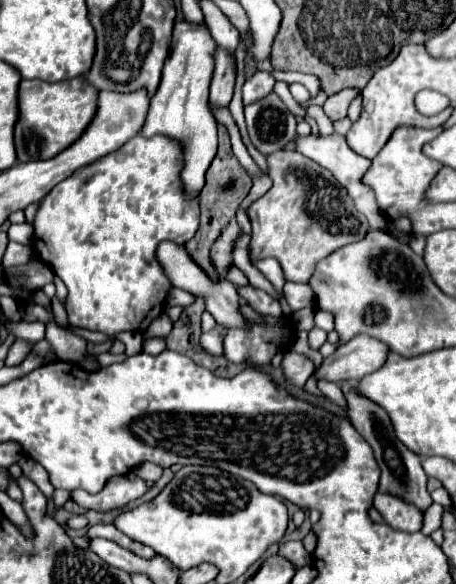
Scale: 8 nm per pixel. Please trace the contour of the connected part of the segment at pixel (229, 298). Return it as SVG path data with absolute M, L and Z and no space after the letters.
M161 242L157 246L157 260L159 264L163 266L163 272L165 276L169 278L169 282L177 288L183 288L199 298L205 300L205 308L213 314L213 318L223 324L225 328L233 328L233 326L243 326L245 324L245 318L239 314L239 294L235 290L235 286L223 278L217 278L213 280L195 260L191 260L191 254L187 252L185 246L179 246L175 242Z

